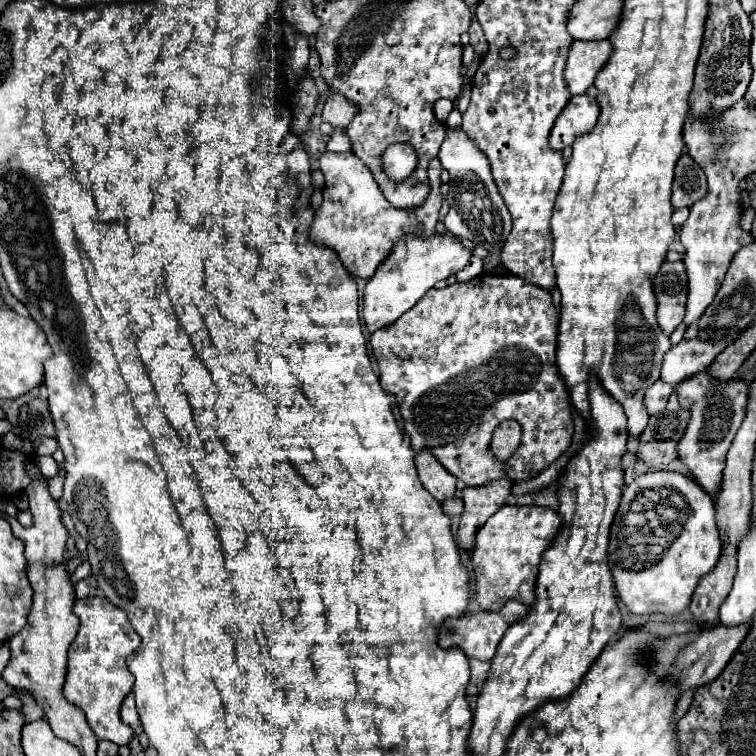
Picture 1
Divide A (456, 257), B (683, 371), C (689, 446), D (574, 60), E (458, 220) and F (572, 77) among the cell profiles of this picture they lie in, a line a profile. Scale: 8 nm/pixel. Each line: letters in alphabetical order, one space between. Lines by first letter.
A
B
C
D F
E

